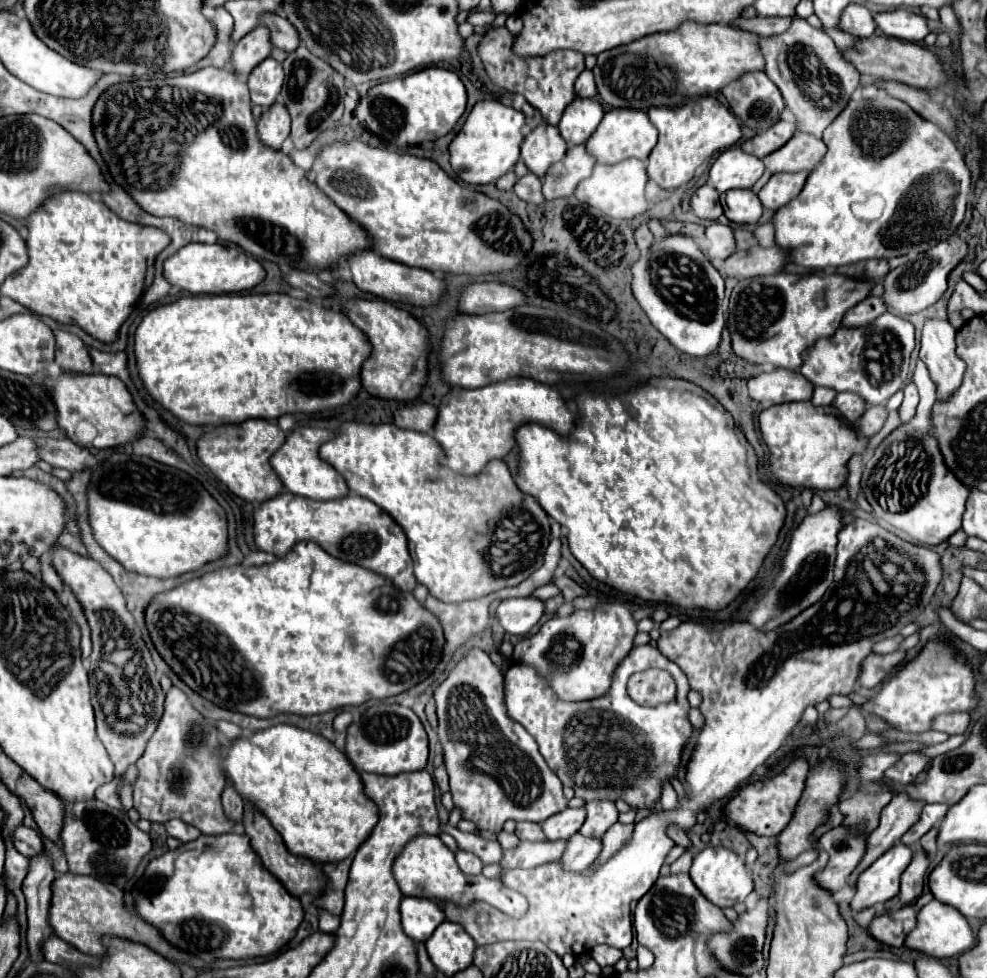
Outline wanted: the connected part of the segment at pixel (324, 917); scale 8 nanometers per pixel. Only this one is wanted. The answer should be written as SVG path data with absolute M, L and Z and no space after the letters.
M325 911L319 913L319 931L323 931L323 933L333 933L333 931L337 929L337 925L339 925L339 917L329 915L329 913L325 913Z

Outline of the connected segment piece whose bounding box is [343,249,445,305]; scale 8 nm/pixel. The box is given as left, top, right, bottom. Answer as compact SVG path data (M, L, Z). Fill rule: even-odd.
M371 249L357 251L349 257L345 257L343 263L349 267L349 271L353 275L353 283L361 291L373 293L373 295L389 299L389 301L401 301L401 303L409 303L409 305L431 305L439 299L439 295L445 287L445 283L439 277L435 277L431 271L409 267L409 265L403 265L403 263L385 259Z

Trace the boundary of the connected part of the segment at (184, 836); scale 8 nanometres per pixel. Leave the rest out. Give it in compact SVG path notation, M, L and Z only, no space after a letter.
M171 819L171 821L167 821L165 823L165 829L167 829L167 835L171 835L171 837L175 837L175 839L179 839L179 841L193 841L193 839L197 839L201 833L199 833L199 829L195 829L193 825L187 825L185 821L181 821L181 819Z

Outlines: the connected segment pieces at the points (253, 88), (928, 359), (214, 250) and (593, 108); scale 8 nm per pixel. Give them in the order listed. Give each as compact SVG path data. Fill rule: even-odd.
M267 57L265 61L261 61L247 79L251 103L261 107L271 107L277 101L283 79L285 79L283 65L277 59Z
M927 319L919 357L937 383L937 397L947 399L963 381L965 363L955 355L955 329L947 319Z
M193 243L181 247L173 257L163 263L163 277L183 291L193 295L201 293L237 293L245 289L253 289L263 277L265 269L259 261L237 247L225 247L221 243L207 245L207 243Z
M573 99L559 121L559 133L567 145L585 143L603 119L603 107L597 99Z

